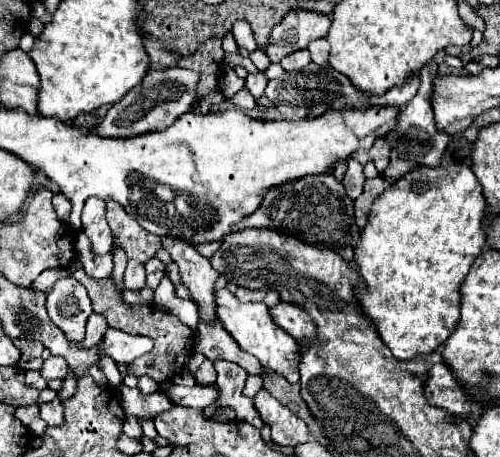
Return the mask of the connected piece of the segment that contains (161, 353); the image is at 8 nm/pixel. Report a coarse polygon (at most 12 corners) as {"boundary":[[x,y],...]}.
{"boundary":[[75,270],[111,328],[157,340],[129,374],[157,384],[179,372],[193,330],[153,304],[129,306],[113,278]]}

